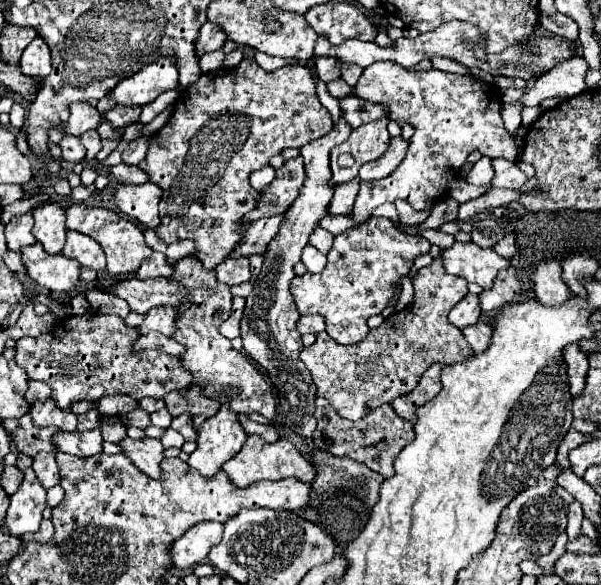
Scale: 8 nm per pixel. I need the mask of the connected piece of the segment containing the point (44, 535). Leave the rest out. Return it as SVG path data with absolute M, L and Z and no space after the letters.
M43 520L39 532L35 532L35 534L25 534L25 536L21 536L21 538L27 540L27 542L33 540L33 542L39 542L39 544L47 544L47 542L51 540L51 536L53 536L53 524L51 524L51 520Z

